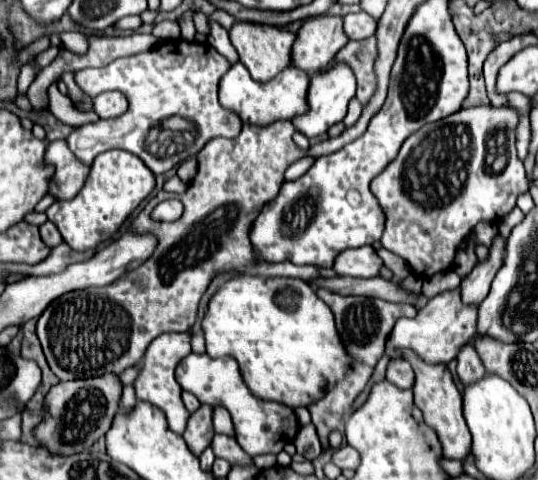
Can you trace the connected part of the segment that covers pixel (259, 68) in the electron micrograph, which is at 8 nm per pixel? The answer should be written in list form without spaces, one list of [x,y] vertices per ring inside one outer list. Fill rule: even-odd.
[[[235,22],[229,30],[229,38],[239,54],[239,60],[247,66],[249,74],[257,82],[267,82],[275,78],[275,74],[279,74],[283,68],[291,64],[291,46],[295,42],[295,34],[287,28],[275,28],[255,22]]]

